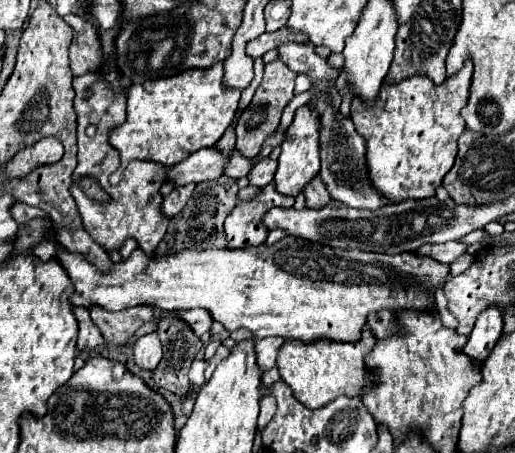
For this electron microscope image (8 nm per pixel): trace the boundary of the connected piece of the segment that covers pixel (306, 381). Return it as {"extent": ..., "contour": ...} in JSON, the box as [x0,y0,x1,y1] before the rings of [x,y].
{"extent":[276,326,376,408],"contour":[[[364,326],[362,338],[354,344],[334,342],[334,340],[314,340],[304,344],[302,340],[286,340],[278,350],[276,366],[282,380],[292,388],[294,396],[308,408],[322,408],[338,396],[360,396],[364,386],[370,384],[372,376],[364,366],[364,356],[374,348],[376,338],[370,326]]]}

